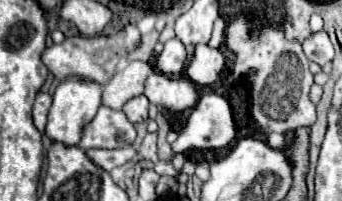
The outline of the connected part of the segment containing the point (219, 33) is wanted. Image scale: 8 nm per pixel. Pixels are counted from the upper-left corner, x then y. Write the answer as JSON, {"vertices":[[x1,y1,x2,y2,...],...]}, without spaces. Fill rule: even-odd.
{"vertices":[[217,18,217,20,215,20,215,26,213,26,213,34,211,34,209,46,219,48,221,42,223,42,223,18]]}

